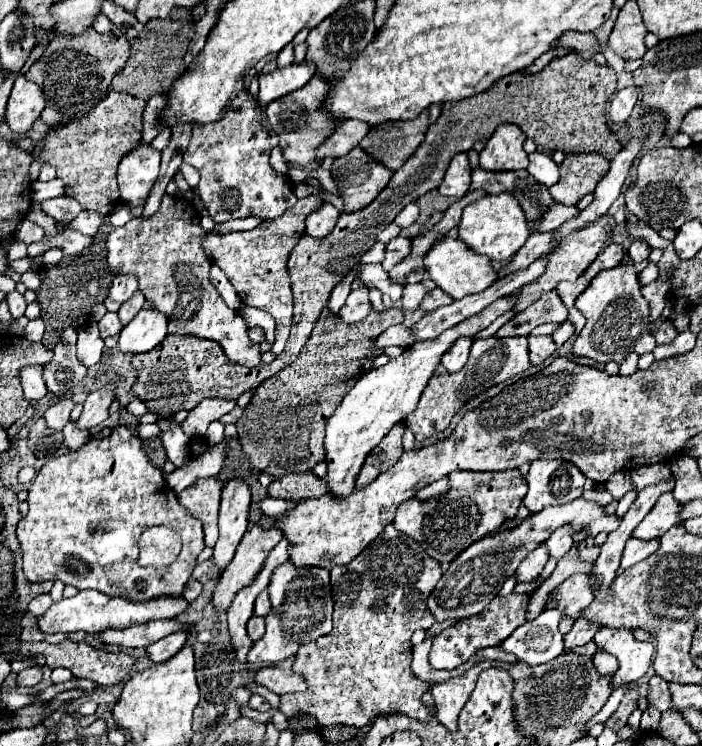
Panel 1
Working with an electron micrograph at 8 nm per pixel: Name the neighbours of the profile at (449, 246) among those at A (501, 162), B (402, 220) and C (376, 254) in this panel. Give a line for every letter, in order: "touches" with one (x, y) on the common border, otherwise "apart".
A: apart
B: apart
C: apart

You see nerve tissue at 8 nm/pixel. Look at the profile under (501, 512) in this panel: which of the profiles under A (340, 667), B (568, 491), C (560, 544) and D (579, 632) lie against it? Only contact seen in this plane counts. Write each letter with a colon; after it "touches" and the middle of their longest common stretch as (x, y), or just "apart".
A: touches (417, 542)
B: touches (527, 490)
C: apart
D: apart

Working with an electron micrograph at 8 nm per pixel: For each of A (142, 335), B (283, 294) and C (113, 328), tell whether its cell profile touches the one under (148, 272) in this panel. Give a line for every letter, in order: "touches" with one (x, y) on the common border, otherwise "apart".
A: touches (166, 315)
B: touches (203, 250)
C: apart

